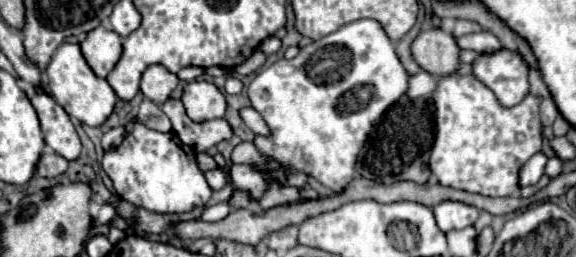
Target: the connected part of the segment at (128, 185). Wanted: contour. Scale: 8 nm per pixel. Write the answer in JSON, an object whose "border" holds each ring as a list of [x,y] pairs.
{"border":[[[140,122],[128,126],[124,142],[104,154],[102,168],[112,178],[114,190],[122,200],[152,212],[182,214],[194,206],[204,206],[212,194],[204,172],[196,164],[196,152],[192,152],[174,132],[162,134]]]}

